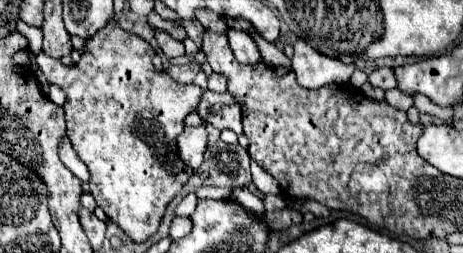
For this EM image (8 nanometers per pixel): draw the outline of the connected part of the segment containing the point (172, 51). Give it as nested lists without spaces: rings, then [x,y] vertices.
[[[155,30],[155,40],[157,40],[157,44],[161,46],[161,50],[163,50],[163,54],[165,54],[167,58],[173,58],[173,56],[183,56],[183,54],[185,54],[183,44],[181,44],[179,40],[171,38],[167,32]]]

